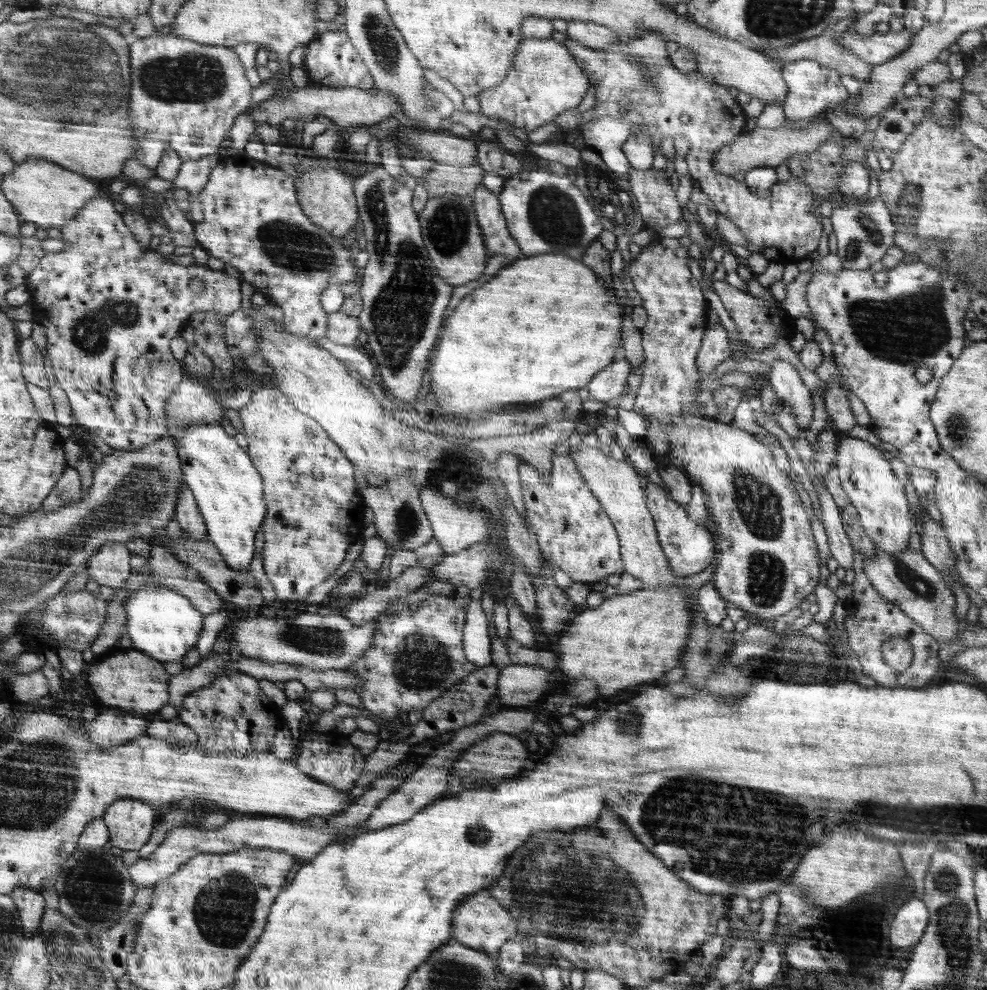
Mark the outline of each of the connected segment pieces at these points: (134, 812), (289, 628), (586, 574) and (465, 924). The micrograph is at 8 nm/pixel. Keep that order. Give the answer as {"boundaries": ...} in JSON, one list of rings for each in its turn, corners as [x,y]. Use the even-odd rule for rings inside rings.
{"boundaries":[[[[124,798],[110,807],[104,821],[111,832],[110,846],[141,852],[150,843],[161,820],[149,803]]],[[[337,609],[330,615],[310,614],[304,612],[296,618],[284,618],[284,620],[270,620],[270,618],[242,618],[234,626],[236,632],[233,634],[232,647],[238,646],[242,655],[250,658],[259,658],[268,662],[285,662],[295,665],[302,665],[312,670],[341,670],[346,671],[353,662],[361,660],[363,654],[373,646],[373,636],[377,630],[377,620],[368,622],[353,623]]],[[[568,454],[564,456],[553,455],[552,469],[548,483],[542,480],[538,470],[527,462],[519,465],[519,479],[525,505],[525,517],[523,518],[527,529],[537,536],[537,543],[544,560],[560,567],[574,583],[591,584],[600,582],[612,574],[623,575],[625,565],[620,560],[620,538],[617,529],[609,515],[605,513],[601,501],[589,489],[588,482],[577,469],[576,462]]],[[[486,890],[482,894],[474,894],[470,902],[462,902],[462,910],[458,910],[458,922],[454,922],[454,938],[467,947],[482,952],[498,952],[506,942],[518,934],[517,922],[506,912]]]]}

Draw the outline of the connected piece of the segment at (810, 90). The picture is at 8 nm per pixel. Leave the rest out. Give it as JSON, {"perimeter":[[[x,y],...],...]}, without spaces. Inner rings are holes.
{"perimeter":[[[802,58],[788,62],[781,68],[781,74],[784,76],[786,86],[790,92],[786,94],[783,111],[786,119],[802,120],[816,117],[823,113],[827,108],[834,108],[837,105],[846,102],[851,96],[848,94],[844,85],[840,82],[840,74],[828,66],[822,66],[814,59]]]}

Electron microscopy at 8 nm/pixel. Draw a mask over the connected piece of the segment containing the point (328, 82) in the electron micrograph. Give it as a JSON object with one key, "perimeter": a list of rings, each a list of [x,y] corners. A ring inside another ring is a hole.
{"perimeter":[[[342,10],[336,15],[336,18],[329,22],[328,31],[310,42],[305,53],[306,60],[304,64],[304,72],[308,77],[308,86],[318,87],[361,87],[362,89],[374,88],[373,77],[368,73],[368,65],[360,57],[360,52],[352,45],[352,40],[346,31],[334,29],[333,24],[345,24],[345,16]]]}

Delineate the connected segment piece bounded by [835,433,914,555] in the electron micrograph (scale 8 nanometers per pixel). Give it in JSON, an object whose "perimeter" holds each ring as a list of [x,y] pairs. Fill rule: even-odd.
{"perimeter":[[[843,433],[837,442],[835,464],[842,488],[850,497],[852,506],[857,508],[862,526],[875,546],[891,555],[897,555],[908,548],[908,536],[914,530],[914,520],[910,514],[908,498],[904,494],[904,486],[890,470],[890,462],[884,460],[872,444]]]}

